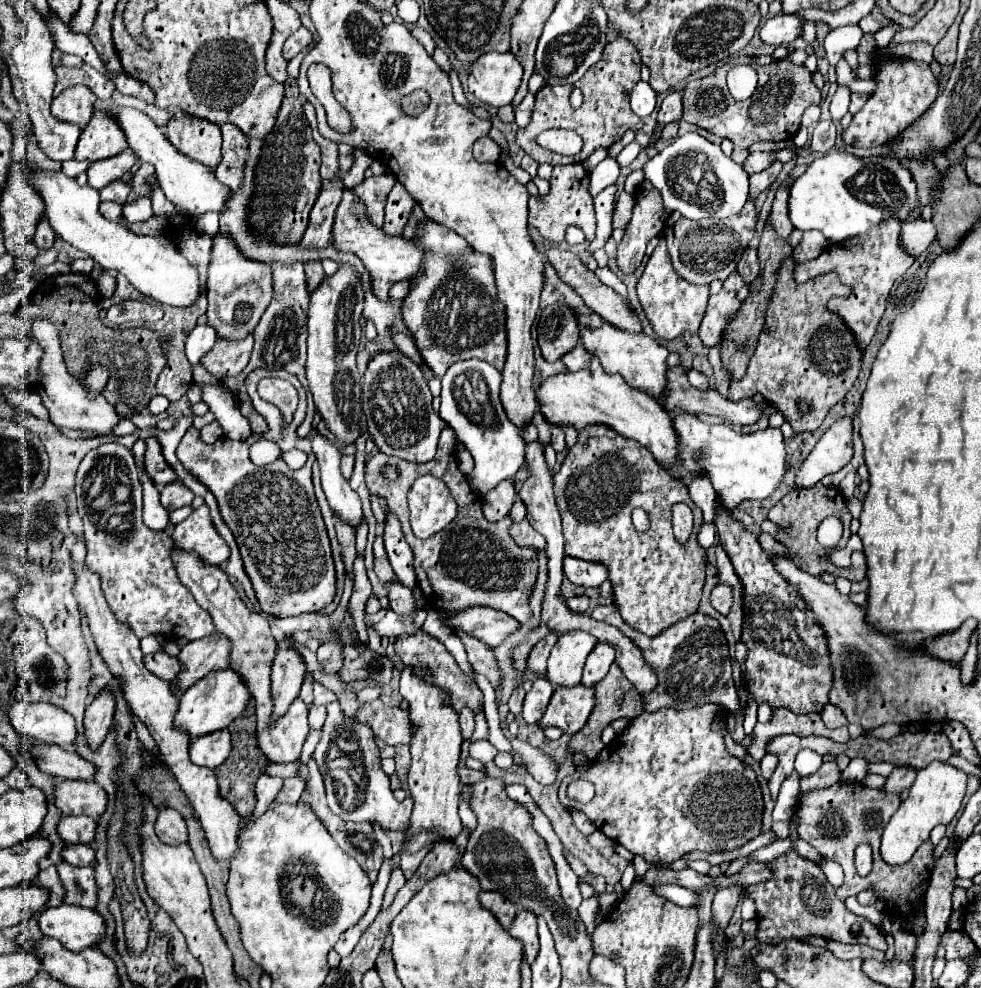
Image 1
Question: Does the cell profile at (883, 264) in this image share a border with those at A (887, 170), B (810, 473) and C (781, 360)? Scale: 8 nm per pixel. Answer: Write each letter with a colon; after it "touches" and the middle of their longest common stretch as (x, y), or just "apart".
A: touches (868, 231)
B: apart
C: touches (831, 298)

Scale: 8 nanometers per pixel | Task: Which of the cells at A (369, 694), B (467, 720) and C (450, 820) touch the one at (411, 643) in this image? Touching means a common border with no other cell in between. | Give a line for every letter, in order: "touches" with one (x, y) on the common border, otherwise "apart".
A: apart
B: touches (468, 706)
C: touches (434, 684)

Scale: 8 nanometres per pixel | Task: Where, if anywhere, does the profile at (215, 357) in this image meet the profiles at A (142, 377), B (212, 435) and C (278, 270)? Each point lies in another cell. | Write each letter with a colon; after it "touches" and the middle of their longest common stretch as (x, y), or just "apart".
A: apart
B: apart
C: touches (245, 364)

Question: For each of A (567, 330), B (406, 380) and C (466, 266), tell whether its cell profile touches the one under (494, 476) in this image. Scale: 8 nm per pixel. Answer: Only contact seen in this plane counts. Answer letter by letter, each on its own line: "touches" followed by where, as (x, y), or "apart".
A: apart
B: touches (443, 420)
C: touches (490, 363)

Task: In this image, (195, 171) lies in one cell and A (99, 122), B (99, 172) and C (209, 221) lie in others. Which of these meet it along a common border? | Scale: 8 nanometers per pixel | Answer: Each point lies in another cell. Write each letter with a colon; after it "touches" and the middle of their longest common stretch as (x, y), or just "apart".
A: touches (120, 124)
B: touches (134, 151)
C: touches (205, 212)

